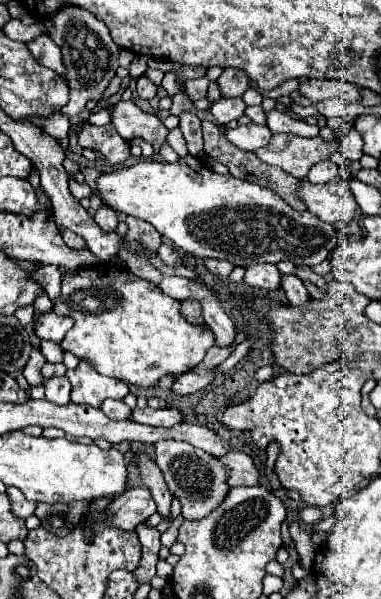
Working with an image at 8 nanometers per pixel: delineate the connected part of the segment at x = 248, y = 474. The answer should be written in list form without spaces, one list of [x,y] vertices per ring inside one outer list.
[[[235,451],[235,453],[229,453],[229,455],[219,457],[219,459],[231,471],[229,485],[239,487],[239,485],[257,485],[259,483],[261,471],[255,465],[255,461],[253,461],[251,455],[243,453],[243,451]]]

